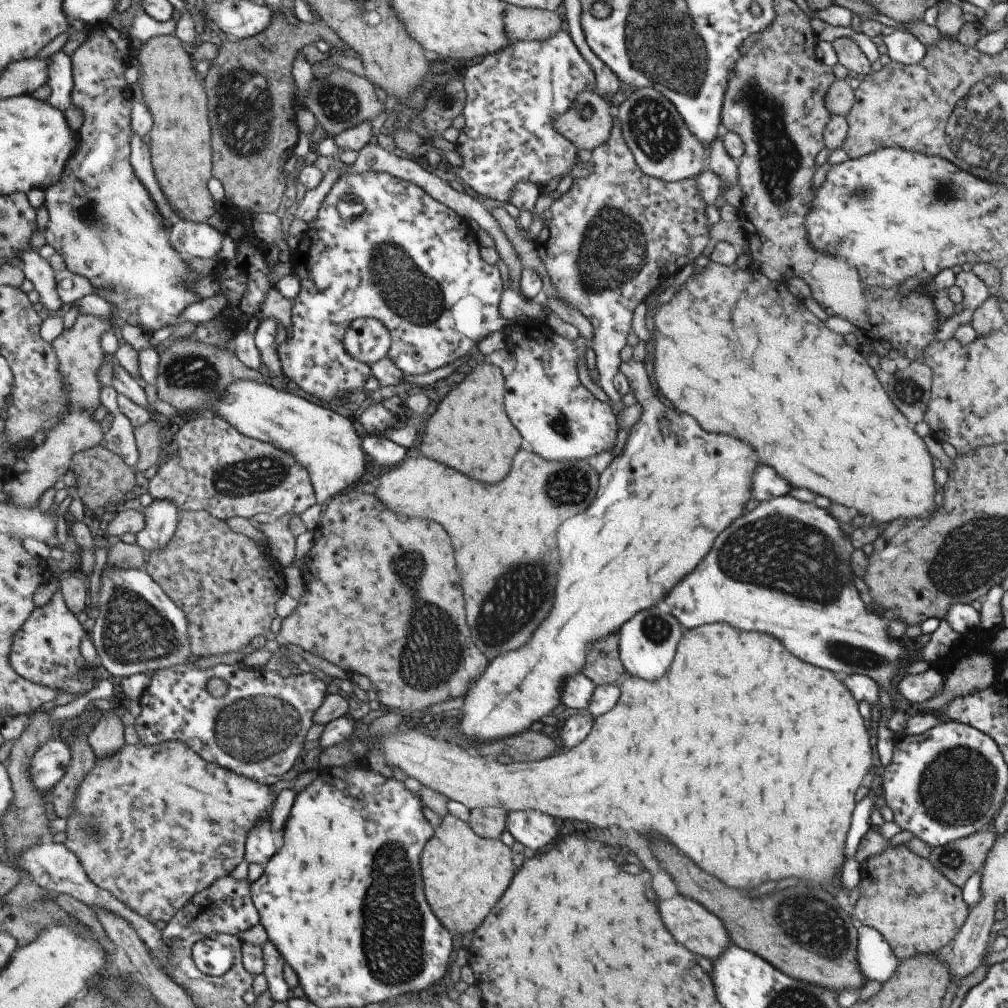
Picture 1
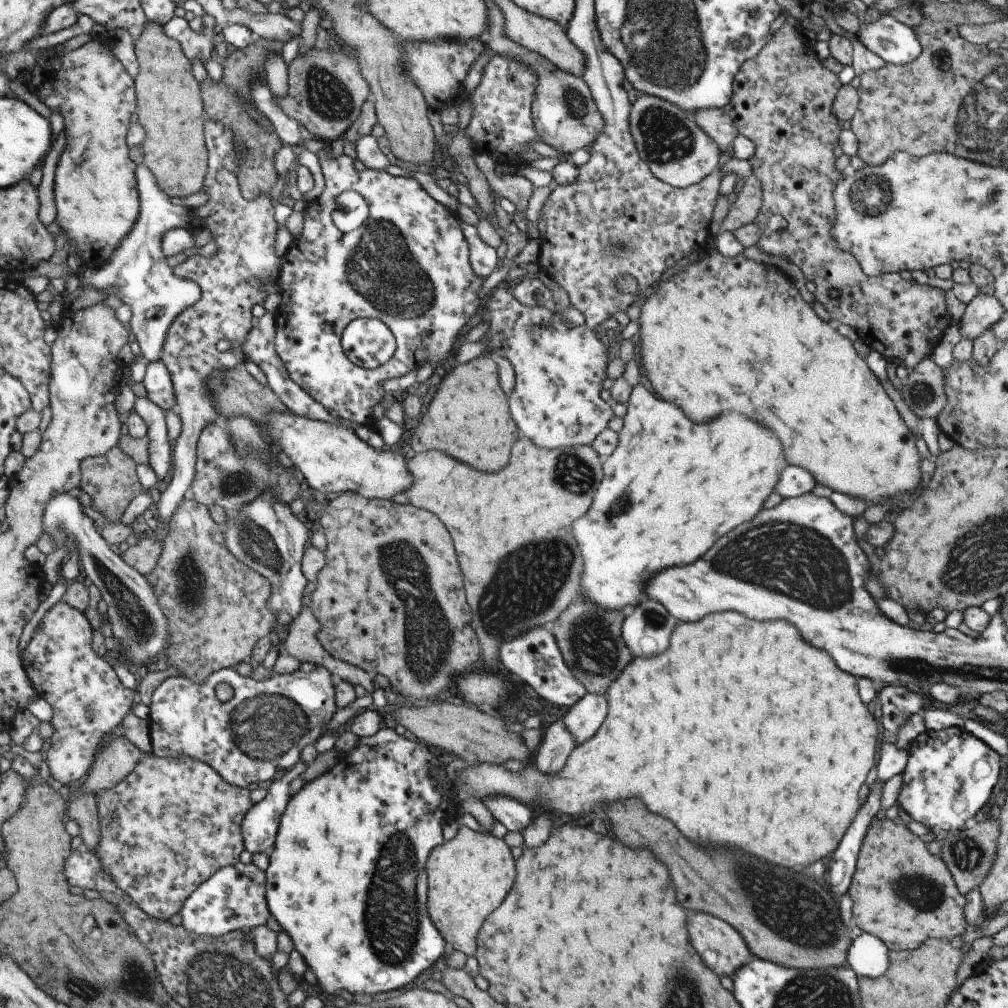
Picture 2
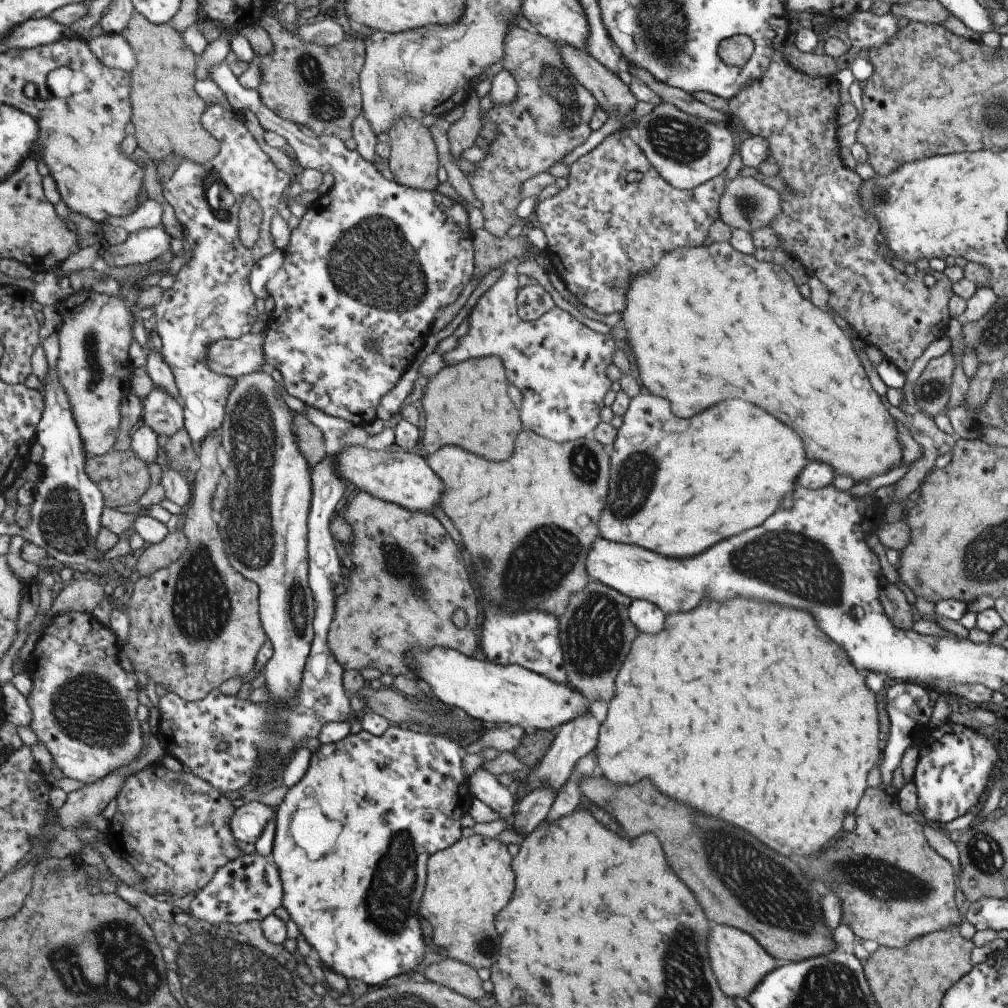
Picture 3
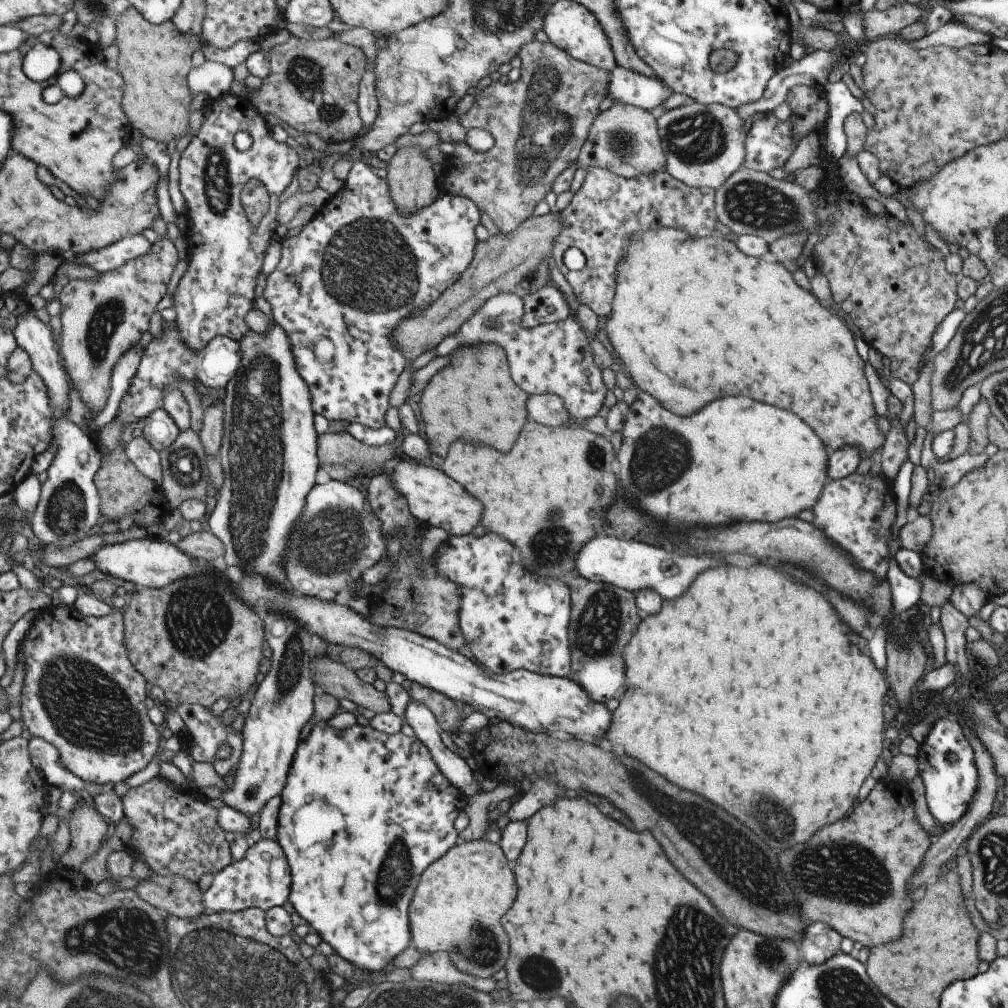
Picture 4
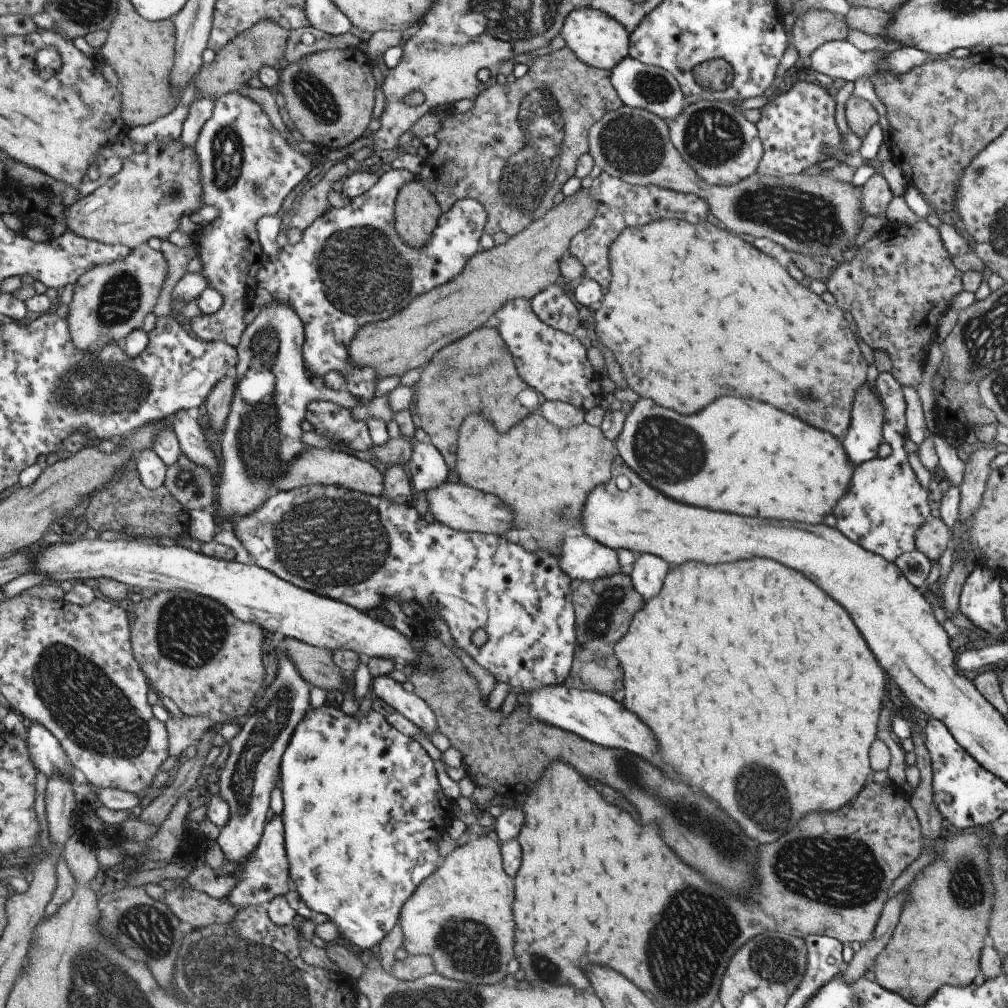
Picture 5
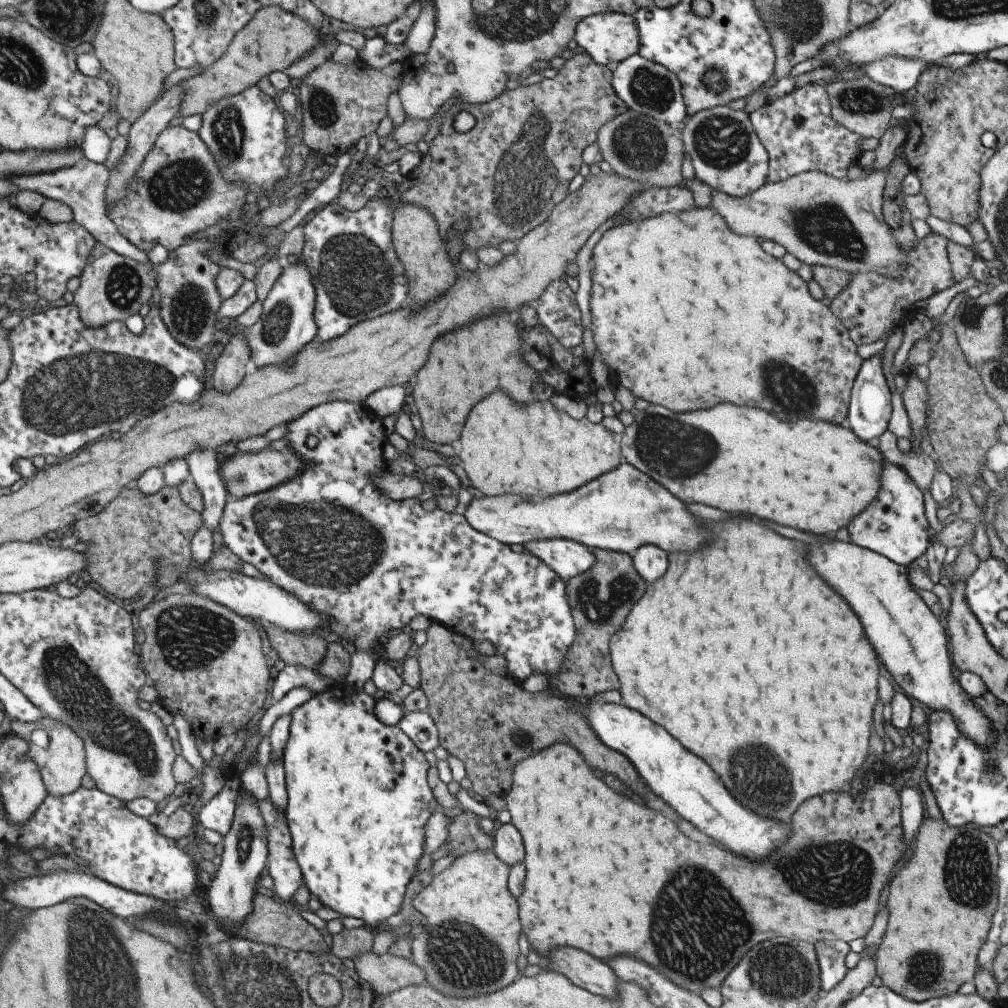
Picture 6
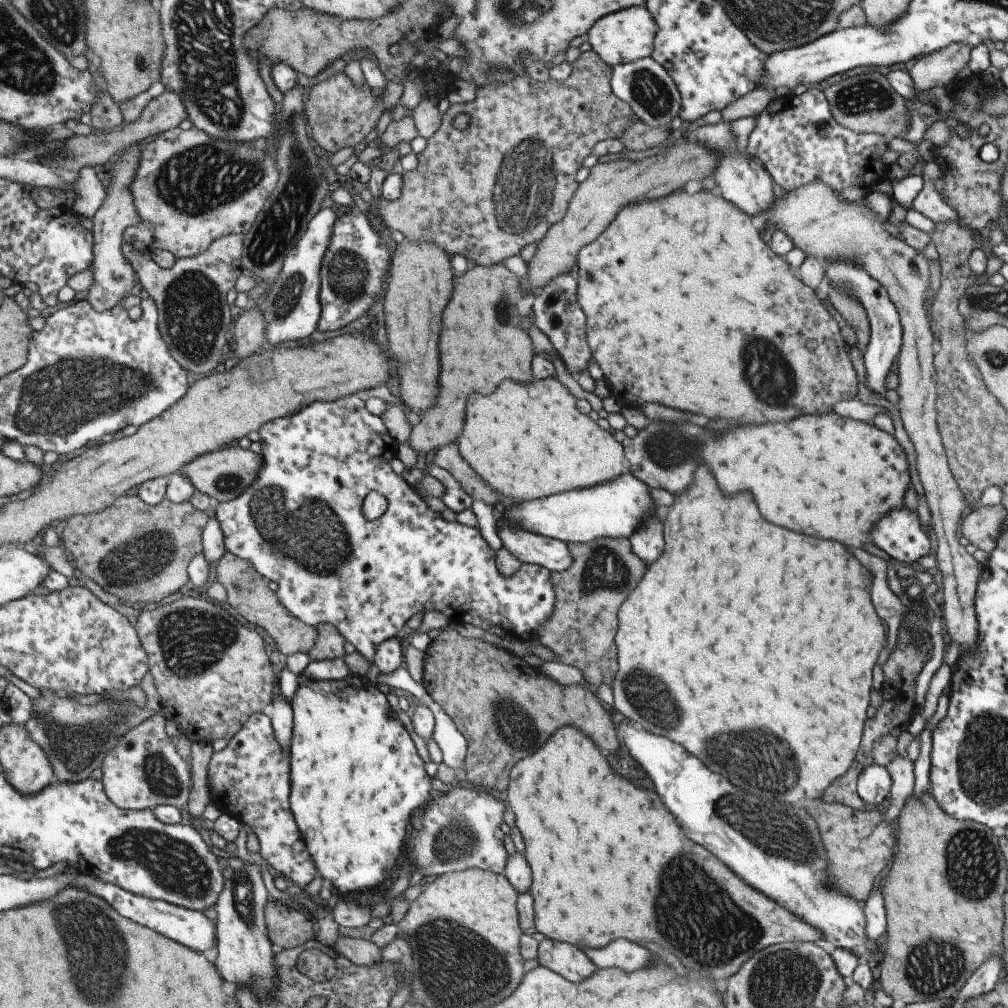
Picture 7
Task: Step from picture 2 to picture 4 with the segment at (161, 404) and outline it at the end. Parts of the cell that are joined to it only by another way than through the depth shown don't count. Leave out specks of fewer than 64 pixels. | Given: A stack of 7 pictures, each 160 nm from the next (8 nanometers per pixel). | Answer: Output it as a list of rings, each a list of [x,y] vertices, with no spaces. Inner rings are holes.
[[[162,407],[155,408],[153,412],[145,416],[141,430],[143,439],[147,440],[157,450],[157,453],[165,450],[180,432],[173,418]]]

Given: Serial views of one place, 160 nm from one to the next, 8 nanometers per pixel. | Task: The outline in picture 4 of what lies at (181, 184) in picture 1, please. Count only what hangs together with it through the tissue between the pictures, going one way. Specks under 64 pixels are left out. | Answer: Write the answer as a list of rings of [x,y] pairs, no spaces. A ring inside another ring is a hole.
[[[131,7],[118,14],[113,22],[121,60],[118,74],[125,82],[121,109],[127,123],[143,137],[155,142],[167,144],[171,139],[187,135],[190,132],[188,116],[192,95],[186,77],[192,68],[191,55],[203,44],[200,36],[181,34],[171,21],[153,25]]]

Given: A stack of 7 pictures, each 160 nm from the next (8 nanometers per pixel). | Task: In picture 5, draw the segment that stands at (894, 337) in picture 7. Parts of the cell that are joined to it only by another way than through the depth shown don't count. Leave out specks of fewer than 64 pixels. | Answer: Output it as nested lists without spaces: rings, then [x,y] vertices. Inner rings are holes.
[[[865,381],[855,389],[850,423],[840,440],[854,468],[876,457],[877,449],[883,443],[883,411],[884,406],[875,387]]]

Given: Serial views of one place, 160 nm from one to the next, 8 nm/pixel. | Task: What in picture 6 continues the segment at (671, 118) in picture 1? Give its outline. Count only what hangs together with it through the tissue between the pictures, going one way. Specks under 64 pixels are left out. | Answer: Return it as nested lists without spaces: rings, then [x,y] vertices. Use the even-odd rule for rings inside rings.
[[[727,105],[696,112],[685,118],[685,127],[680,132],[684,155],[691,158],[694,176],[707,184],[713,191],[730,197],[744,197],[766,183],[768,154],[753,132],[748,114],[743,110],[733,110]]]

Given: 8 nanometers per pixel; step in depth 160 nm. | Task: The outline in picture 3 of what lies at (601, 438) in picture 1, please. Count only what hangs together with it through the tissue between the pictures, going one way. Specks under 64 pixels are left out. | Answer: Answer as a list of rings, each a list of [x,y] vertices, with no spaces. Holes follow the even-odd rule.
[[[513,270],[503,274],[476,301],[467,320],[467,333],[458,338],[457,344],[444,352],[445,364],[453,365],[468,358],[481,358],[485,355],[498,356],[501,359],[507,380],[523,394],[519,408],[519,418],[523,428],[533,430],[535,434],[553,440],[569,442],[590,436],[596,424],[599,424],[599,410],[603,407],[603,396],[609,390],[610,381],[605,368],[610,363],[615,344],[610,333],[598,333],[590,330],[566,311],[554,306],[548,313],[536,321],[522,321],[516,313],[516,292],[519,290],[517,276]]]

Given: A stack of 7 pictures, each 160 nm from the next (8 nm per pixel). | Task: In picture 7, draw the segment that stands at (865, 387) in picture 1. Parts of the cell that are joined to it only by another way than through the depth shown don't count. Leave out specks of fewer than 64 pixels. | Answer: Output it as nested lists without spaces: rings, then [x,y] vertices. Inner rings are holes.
[[[703,189],[691,194],[691,196],[685,194],[685,192],[673,192],[673,194],[669,194],[667,198],[663,197],[663,200],[645,199],[637,201],[636,203],[627,203],[625,206],[622,206],[613,217],[613,220],[607,225],[607,228],[604,228],[603,232],[601,232],[597,238],[594,238],[589,244],[586,244],[579,250],[576,256],[576,301],[586,318],[584,322],[586,341],[594,362],[597,363],[597,366],[602,372],[603,380],[608,384],[608,387],[613,391],[613,396],[621,405],[641,408],[644,402],[653,402],[653,404],[663,404],[663,406],[669,406],[669,408],[677,408],[677,410],[681,410],[681,412],[703,414],[703,416],[707,416],[707,418],[735,420],[735,416],[739,416],[739,418],[743,418],[745,422],[747,422],[747,412],[751,410],[753,414],[759,414],[759,418],[753,418],[753,416],[751,416],[751,420],[753,420],[755,424],[759,424],[759,422],[787,422],[787,420],[791,420],[791,418],[795,418],[795,416],[799,416],[799,414],[823,414],[831,411],[831,406],[836,402],[856,399],[857,380],[855,372],[851,367],[851,361],[849,360],[849,346],[840,335],[837,322],[827,313],[827,310],[820,303],[820,300],[815,297],[814,290],[804,285],[801,280],[797,280],[797,278],[791,276],[791,272],[789,272],[790,266],[786,263],[785,258],[776,255],[769,248],[768,244],[761,241],[759,233],[755,228],[758,228],[757,222],[744,212],[739,212],[731,202],[723,200],[721,195],[716,196]]]

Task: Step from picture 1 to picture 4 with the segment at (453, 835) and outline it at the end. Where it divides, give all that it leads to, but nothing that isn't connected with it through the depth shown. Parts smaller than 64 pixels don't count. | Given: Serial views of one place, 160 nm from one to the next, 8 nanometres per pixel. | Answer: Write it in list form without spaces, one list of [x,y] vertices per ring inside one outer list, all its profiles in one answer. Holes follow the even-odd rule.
[[[484,838],[462,842],[433,860],[419,876],[407,918],[411,946],[421,955],[445,952],[459,972],[486,979],[503,968],[507,936],[499,918],[515,898],[515,880],[498,843]]]

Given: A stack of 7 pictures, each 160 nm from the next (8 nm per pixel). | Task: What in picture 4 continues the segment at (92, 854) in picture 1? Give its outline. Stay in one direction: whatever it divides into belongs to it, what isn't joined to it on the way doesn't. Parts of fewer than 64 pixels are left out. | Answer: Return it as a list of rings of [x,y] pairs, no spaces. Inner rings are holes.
[[[155,777],[141,786],[129,788],[125,794],[120,795],[123,817],[132,829],[130,853],[133,856],[137,854],[139,861],[146,864],[155,875],[181,876],[196,883],[203,874],[215,874],[232,862],[229,852],[231,837],[216,824],[215,807],[208,805],[209,799],[205,795],[201,795],[202,803],[200,795],[197,788],[179,788],[163,777]]]

